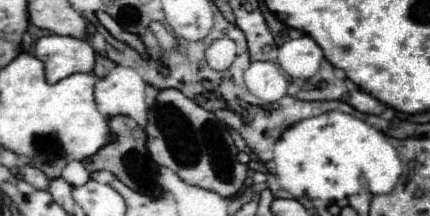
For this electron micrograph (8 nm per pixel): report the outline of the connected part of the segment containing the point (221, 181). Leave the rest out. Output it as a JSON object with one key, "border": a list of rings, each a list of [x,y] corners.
{"border":[[[178,89],[158,91],[156,103],[148,111],[148,125],[144,131],[148,135],[146,149],[152,161],[172,169],[186,183],[216,191],[222,197],[232,197],[242,189],[248,167],[236,159],[238,149],[228,127],[214,113],[202,109]]]}

